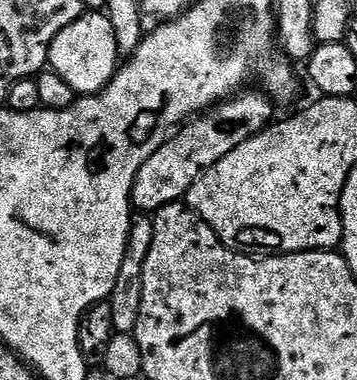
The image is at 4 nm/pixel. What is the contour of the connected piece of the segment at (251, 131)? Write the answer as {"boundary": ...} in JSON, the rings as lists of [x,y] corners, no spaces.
{"boundary":[[[243,91],[228,100],[220,101],[202,115],[188,120],[175,130],[161,148],[153,151],[149,159],[145,159],[141,171],[137,171],[131,192],[131,203],[136,210],[158,211],[166,205],[182,202],[204,169],[213,167],[218,161],[225,159],[229,151],[241,147],[241,143],[253,139],[253,135],[272,124],[276,116],[272,98],[263,91],[247,92]]]}

